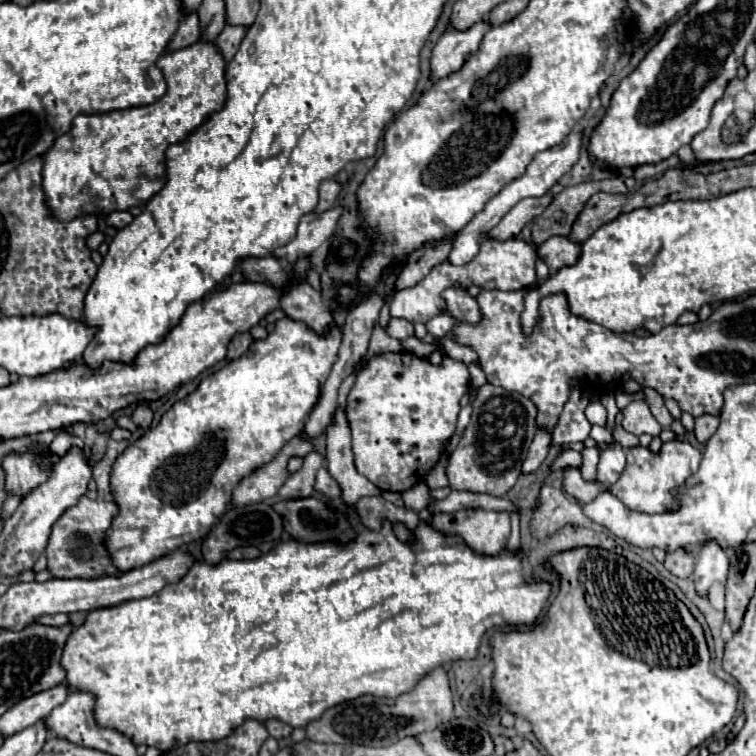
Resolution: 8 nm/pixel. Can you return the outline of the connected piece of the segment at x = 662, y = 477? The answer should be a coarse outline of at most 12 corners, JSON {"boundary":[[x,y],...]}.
{"boundary":[[683,440],[627,450],[607,490],[635,512],[677,510],[673,490],[699,470]]}

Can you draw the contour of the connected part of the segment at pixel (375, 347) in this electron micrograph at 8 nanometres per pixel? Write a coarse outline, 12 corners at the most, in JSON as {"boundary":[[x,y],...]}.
{"boundary":[[379,326],[373,328],[365,360],[383,352],[401,352],[403,342]]}

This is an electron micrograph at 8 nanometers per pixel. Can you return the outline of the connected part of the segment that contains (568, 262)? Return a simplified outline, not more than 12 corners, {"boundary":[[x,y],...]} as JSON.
{"boundary":[[553,236],[537,248],[557,272],[579,260],[581,244]]}

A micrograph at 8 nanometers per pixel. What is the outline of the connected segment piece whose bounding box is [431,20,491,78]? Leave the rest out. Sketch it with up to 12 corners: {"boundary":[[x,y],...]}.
{"boundary":[[481,20],[449,30],[433,48],[431,74],[445,78],[477,52],[491,28]]}

